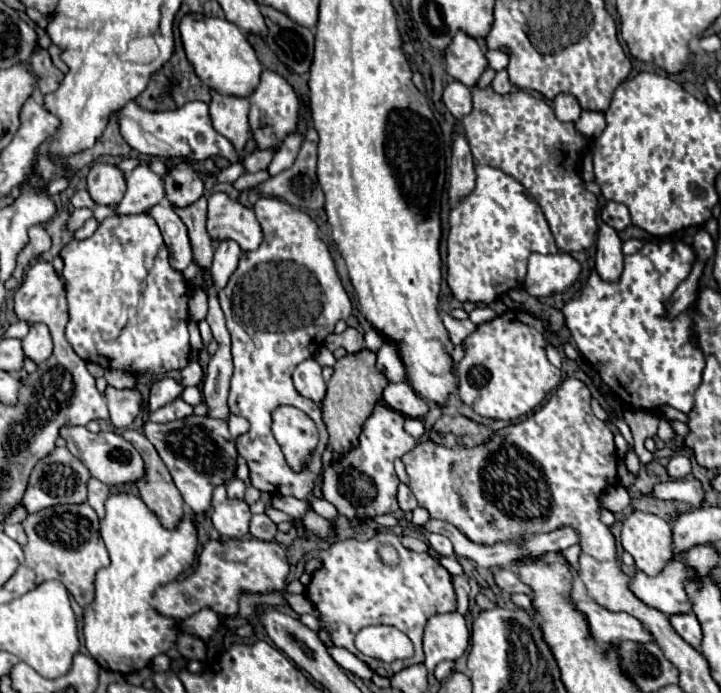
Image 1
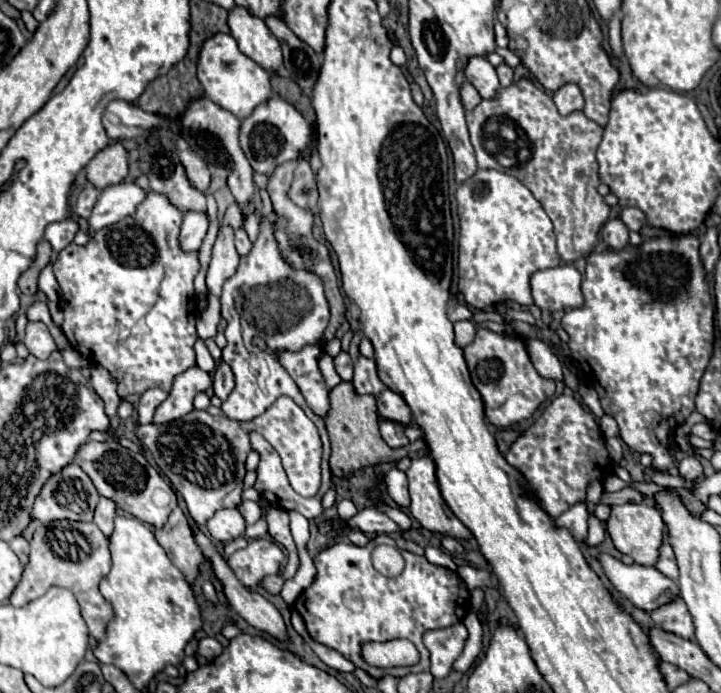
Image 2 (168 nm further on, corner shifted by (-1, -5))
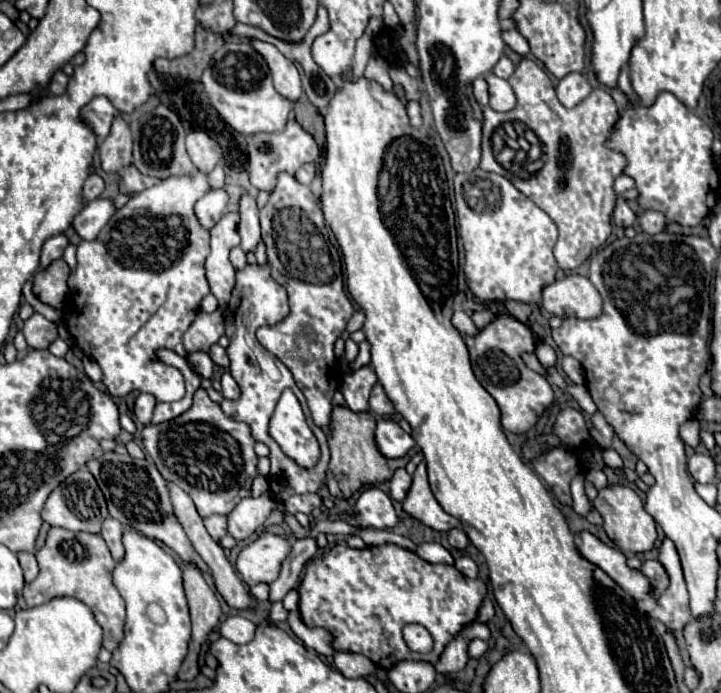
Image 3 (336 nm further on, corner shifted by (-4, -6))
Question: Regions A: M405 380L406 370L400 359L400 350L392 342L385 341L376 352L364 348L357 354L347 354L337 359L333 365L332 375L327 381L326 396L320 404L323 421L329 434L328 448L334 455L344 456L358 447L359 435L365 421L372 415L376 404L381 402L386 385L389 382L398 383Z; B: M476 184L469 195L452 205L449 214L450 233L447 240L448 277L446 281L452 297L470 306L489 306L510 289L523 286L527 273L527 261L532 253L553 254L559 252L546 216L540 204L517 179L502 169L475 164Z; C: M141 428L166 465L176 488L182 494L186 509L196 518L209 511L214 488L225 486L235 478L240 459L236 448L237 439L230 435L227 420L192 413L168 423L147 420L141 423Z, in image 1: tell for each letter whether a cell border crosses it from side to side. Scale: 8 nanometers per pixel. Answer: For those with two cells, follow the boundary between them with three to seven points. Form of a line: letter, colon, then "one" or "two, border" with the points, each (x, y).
A: two, border (376, 352), (375, 366), (388, 382)
B: one
C: one

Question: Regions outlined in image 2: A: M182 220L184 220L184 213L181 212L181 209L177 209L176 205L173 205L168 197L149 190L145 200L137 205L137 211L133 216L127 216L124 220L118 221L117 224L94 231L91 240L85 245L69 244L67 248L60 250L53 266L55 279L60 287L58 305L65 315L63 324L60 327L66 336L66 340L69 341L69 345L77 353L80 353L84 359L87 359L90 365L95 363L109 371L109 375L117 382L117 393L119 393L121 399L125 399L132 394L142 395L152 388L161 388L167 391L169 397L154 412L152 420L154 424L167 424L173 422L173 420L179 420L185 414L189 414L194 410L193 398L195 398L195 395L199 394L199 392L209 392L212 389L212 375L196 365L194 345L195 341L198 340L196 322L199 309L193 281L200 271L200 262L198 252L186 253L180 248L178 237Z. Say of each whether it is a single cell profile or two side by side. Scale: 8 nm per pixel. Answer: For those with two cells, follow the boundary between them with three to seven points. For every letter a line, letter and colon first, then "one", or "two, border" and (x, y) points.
A: two, border (195, 364), (193, 367), (189, 367), (179, 373), (172, 380), (168, 392)

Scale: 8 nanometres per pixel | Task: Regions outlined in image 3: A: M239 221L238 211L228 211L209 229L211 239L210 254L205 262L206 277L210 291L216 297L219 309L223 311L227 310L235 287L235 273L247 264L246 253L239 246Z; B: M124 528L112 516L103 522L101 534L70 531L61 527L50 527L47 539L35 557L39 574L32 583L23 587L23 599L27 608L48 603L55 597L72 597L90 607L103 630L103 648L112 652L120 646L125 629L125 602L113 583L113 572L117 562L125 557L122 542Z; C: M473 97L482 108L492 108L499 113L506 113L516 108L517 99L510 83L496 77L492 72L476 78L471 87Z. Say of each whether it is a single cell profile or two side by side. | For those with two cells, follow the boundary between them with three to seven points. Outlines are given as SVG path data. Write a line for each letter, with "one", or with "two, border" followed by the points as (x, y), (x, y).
A: two, border (238, 246), (234, 246), (228, 254), (229, 262), (236, 272)
B: two, border (101, 534), (109, 553), (116, 562)
C: two, border (485, 76), (488, 85), (488, 106)

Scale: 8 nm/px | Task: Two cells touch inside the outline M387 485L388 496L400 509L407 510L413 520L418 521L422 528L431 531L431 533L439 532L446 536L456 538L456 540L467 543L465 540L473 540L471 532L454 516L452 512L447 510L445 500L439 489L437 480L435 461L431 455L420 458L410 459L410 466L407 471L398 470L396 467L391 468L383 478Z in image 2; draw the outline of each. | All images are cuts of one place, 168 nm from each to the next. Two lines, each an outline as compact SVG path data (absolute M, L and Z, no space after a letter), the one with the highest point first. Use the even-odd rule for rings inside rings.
M431 455L410 459L410 466L405 474L408 478L408 492L410 495L410 506L407 512L413 517L413 520L418 521L422 528L431 531L431 533L439 532L439 534L456 538L456 540L463 543L467 543L465 540L471 542L473 540L471 532L445 506L446 502L440 492L437 480L435 461L433 461Z
M396 467L391 468L383 478L387 485L388 496L400 509L407 510L410 506L410 495L408 492L408 478L404 471Z

